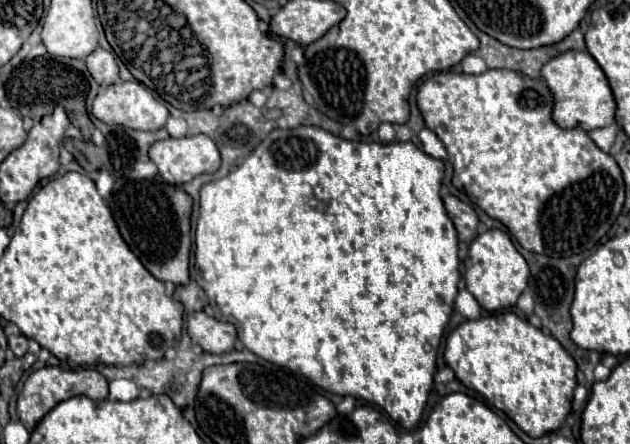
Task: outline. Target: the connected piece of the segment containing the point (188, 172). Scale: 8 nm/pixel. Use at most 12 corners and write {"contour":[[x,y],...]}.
{"contour":[[206,134],[154,142],[148,154],[168,184],[216,172]]}

